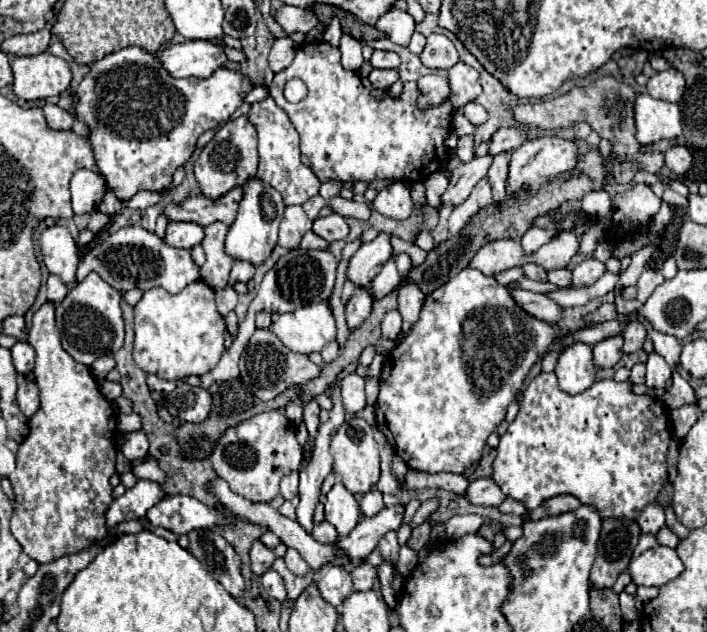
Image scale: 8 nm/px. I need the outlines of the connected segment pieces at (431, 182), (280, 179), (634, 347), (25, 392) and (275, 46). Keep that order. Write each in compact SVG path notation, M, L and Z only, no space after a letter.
M444 170L440 172L434 172L432 176L428 176L424 180L424 186L426 186L426 196L428 196L428 204L438 210L440 208L440 200L442 200L442 194L444 190L448 188L448 180L444 176Z
M268 96L262 102L252 104L252 110L248 112L250 122L258 130L258 154L260 154L260 164L258 164L258 178L272 184L284 198L284 204L304 204L308 198L316 196L320 190L320 180L316 174L306 168L300 162L300 148L298 148L298 132L292 126L288 114L276 106L272 96Z
M630 322L624 332L624 352L638 352L646 340L646 328L640 322Z
M20 382L18 386L18 406L26 418L32 418L40 408L40 390L34 382Z
M282 36L282 38L276 38L272 42L272 50L270 50L270 56L268 56L268 62L270 62L270 68L274 72L280 72L284 70L296 56L296 44L290 36Z

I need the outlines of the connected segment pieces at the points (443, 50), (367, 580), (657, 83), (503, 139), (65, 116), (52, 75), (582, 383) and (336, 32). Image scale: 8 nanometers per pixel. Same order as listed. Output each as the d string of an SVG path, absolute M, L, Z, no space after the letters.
M430 34L420 58L422 64L432 70L448 70L458 62L458 52L452 40L448 40L444 34Z
M362 562L360 566L356 566L350 576L354 580L354 590L370 590L374 580L376 580L378 568L374 568L370 562Z
M670 68L666 72L656 72L648 80L646 90L652 98L666 100L666 102L680 102L682 94L684 94L684 76L674 68Z
M512 126L512 128L500 128L492 136L492 140L490 140L488 154L496 156L496 154L502 154L502 152L512 152L518 146L522 146L526 140L528 140L528 136L520 128L516 128L516 126Z
M46 104L44 114L46 114L46 122L50 128L54 128L54 130L70 130L72 128L74 118L68 110L64 110L56 104Z
M48 52L36 56L16 56L12 60L12 90L22 100L40 100L68 90L72 74L68 64Z
M588 344L568 346L554 368L558 386L568 394L580 394L592 386L596 378L596 366L592 362L592 348Z
M334 18L334 20L330 22L330 26L324 30L324 40L326 40L328 44L332 44L332 46L338 46L338 42L340 42L340 36L342 36L340 20L338 20L338 18Z

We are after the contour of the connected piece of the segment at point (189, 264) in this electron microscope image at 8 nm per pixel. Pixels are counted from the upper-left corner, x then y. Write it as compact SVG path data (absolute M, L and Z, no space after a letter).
M138 226L120 228L118 232L110 234L108 240L96 244L78 264L76 282L82 282L88 276L88 272L98 272L110 286L114 286L120 292L126 292L130 288L150 290L150 288L162 286L170 294L178 294L190 282L200 278L198 266L194 264L190 250L172 248L156 234Z

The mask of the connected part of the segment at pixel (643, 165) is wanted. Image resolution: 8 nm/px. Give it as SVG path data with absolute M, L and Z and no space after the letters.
M604 76L596 80L588 88L572 88L566 96L558 96L554 100L538 102L538 104L522 104L514 108L514 116L518 122L530 124L534 128L568 128L578 122L592 124L592 130L600 134L600 138L606 138L612 142L612 150L622 158L634 158L638 162L640 170L646 172L658 172L664 166L664 154L652 152L652 154L640 154L640 144L636 142L634 134L634 90L628 84L622 84L610 76Z

